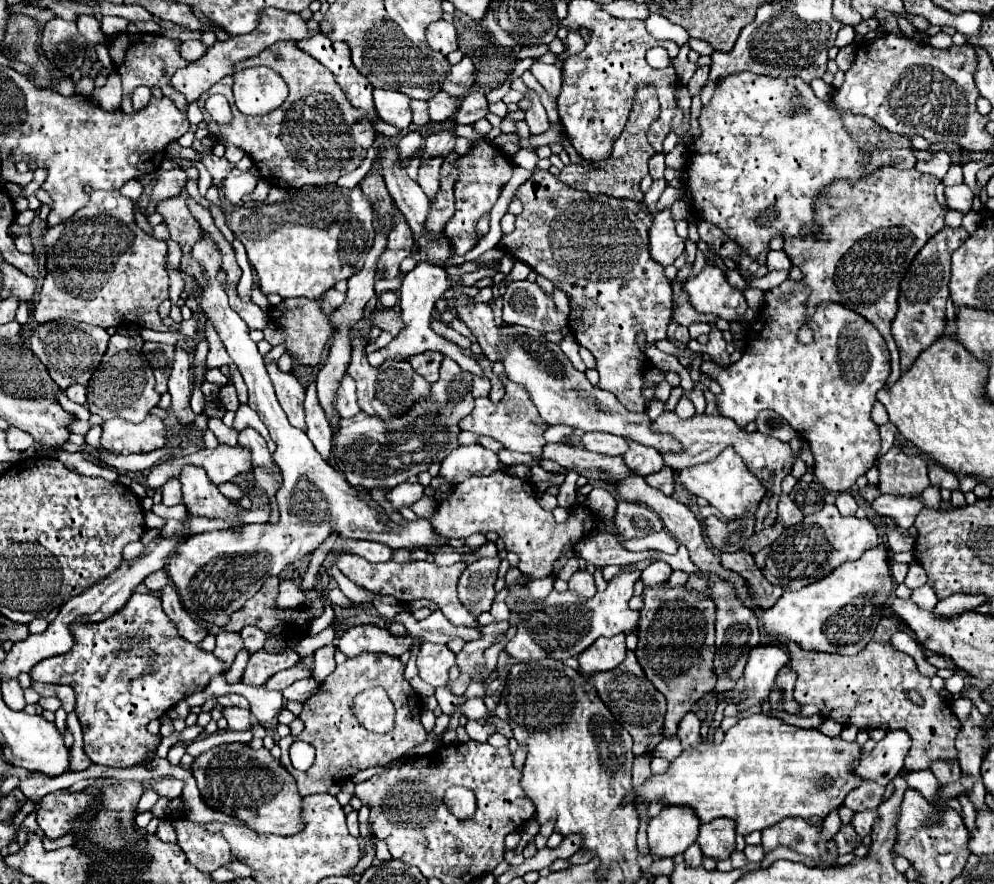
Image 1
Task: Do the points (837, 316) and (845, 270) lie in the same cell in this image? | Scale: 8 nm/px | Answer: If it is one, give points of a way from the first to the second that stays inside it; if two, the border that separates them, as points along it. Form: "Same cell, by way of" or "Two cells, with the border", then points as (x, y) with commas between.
Two cells, with the border (810, 318), (815, 314), (817, 307), (821, 305), (821, 303), (833, 302), (841, 304), (843, 307), (848, 307), (851, 311), (856, 311), (865, 319)

